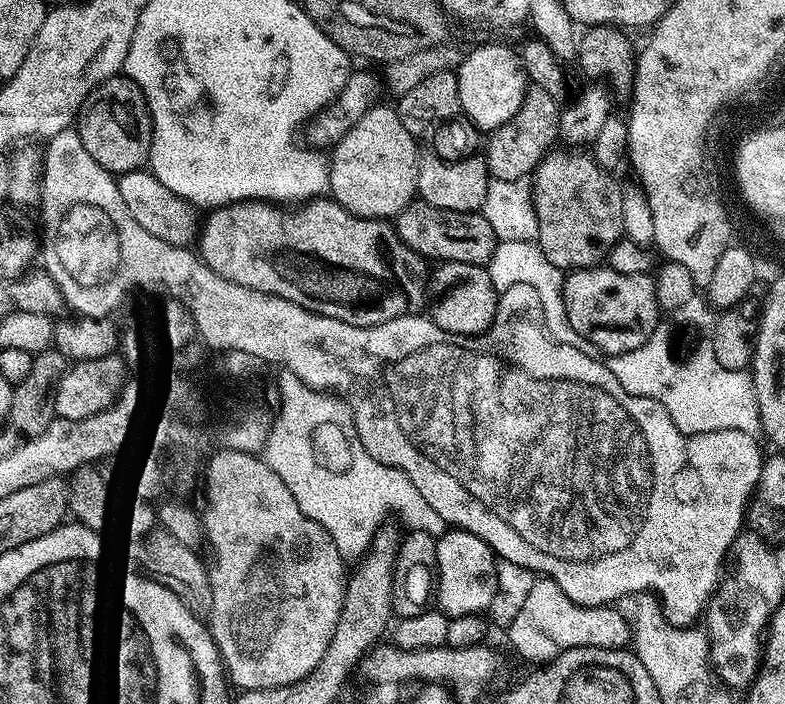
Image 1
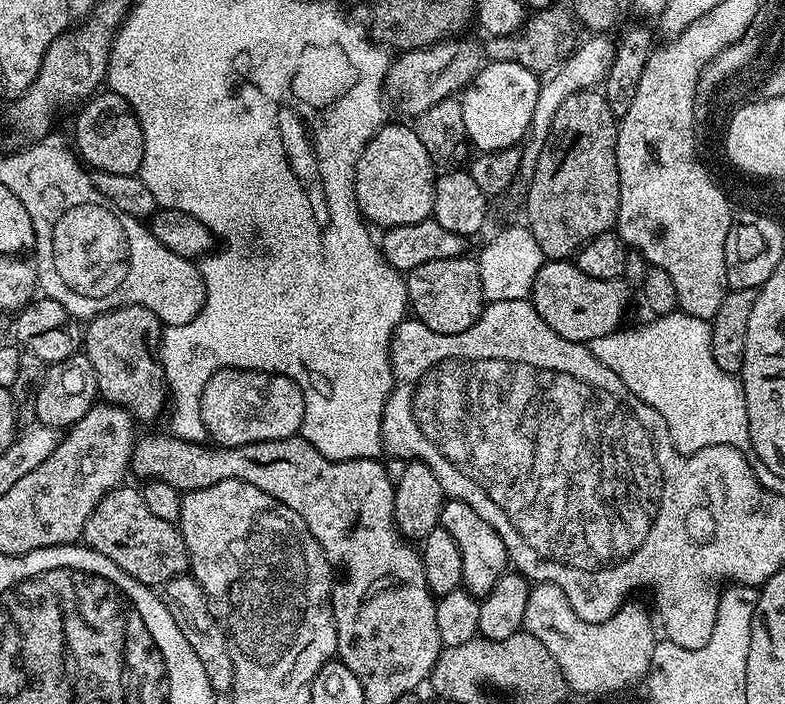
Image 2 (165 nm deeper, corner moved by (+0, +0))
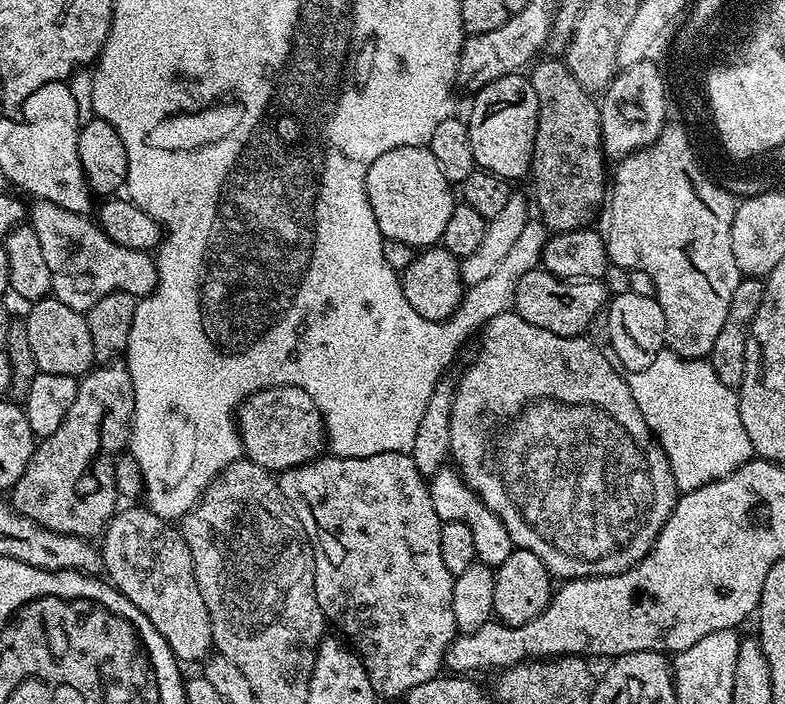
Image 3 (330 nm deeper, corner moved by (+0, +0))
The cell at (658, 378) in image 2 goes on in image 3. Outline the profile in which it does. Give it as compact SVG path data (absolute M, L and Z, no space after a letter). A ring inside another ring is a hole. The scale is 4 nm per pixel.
M663 350L648 369L629 372L626 379L634 394L634 402L638 402L638 410L642 410L646 426L668 456L672 481L681 493L698 490L710 482L726 478L735 468L748 463L753 450L746 426L742 426L740 397L734 389L720 381L707 359L683 360L675 352Z

